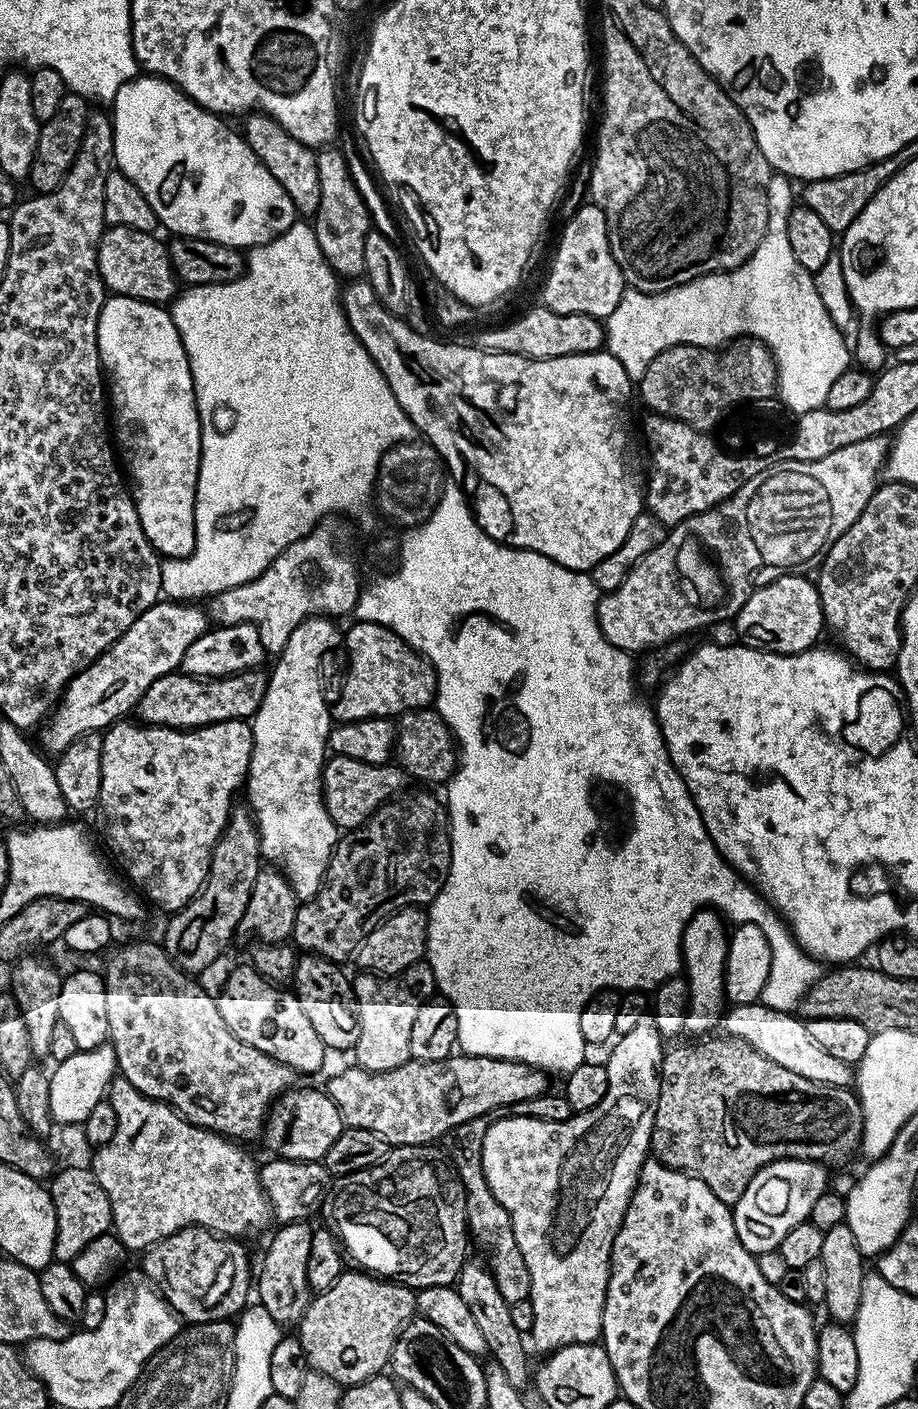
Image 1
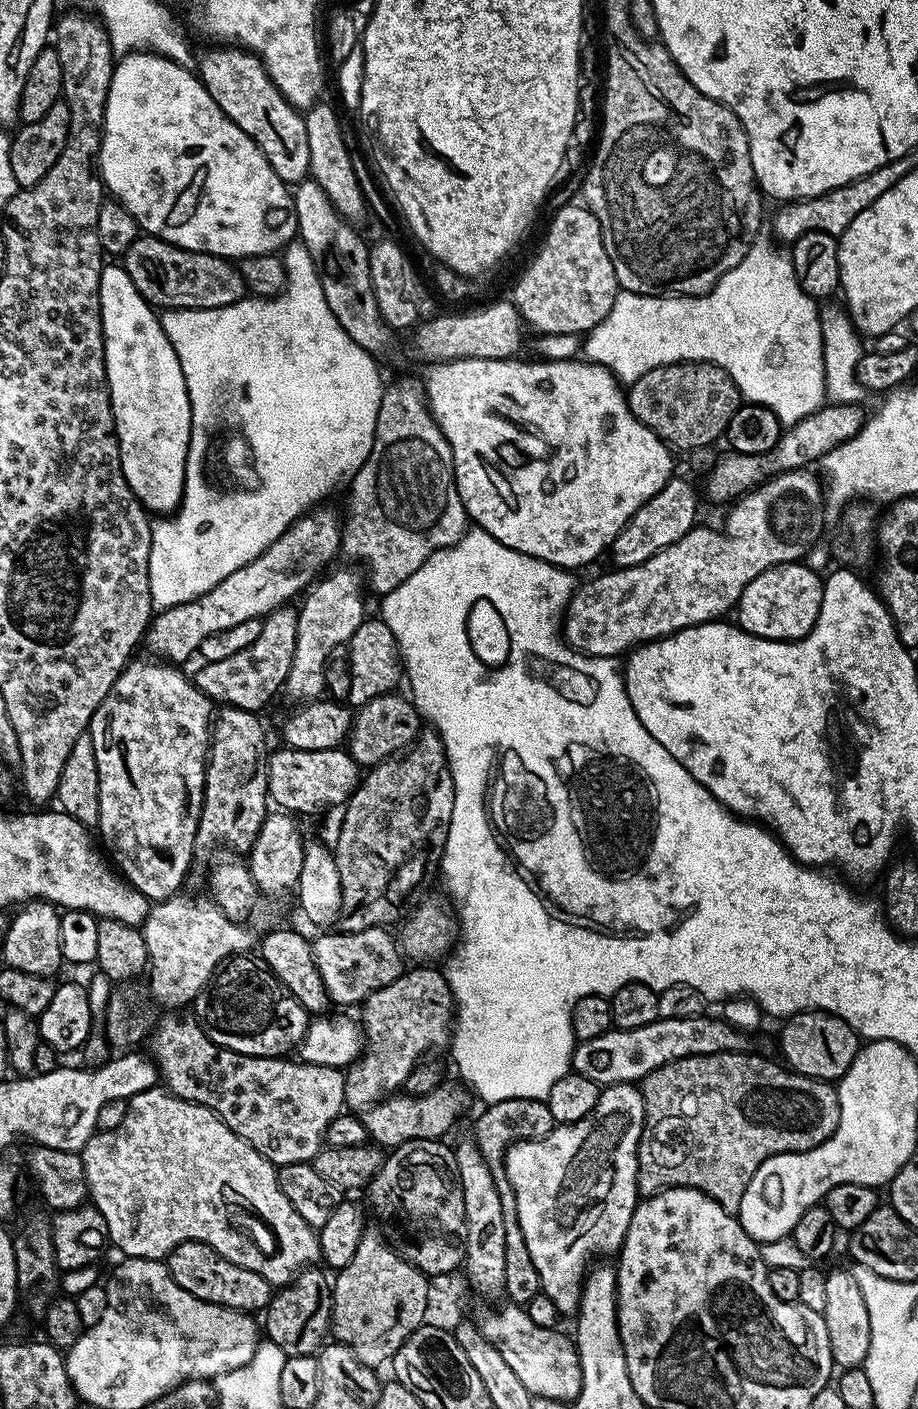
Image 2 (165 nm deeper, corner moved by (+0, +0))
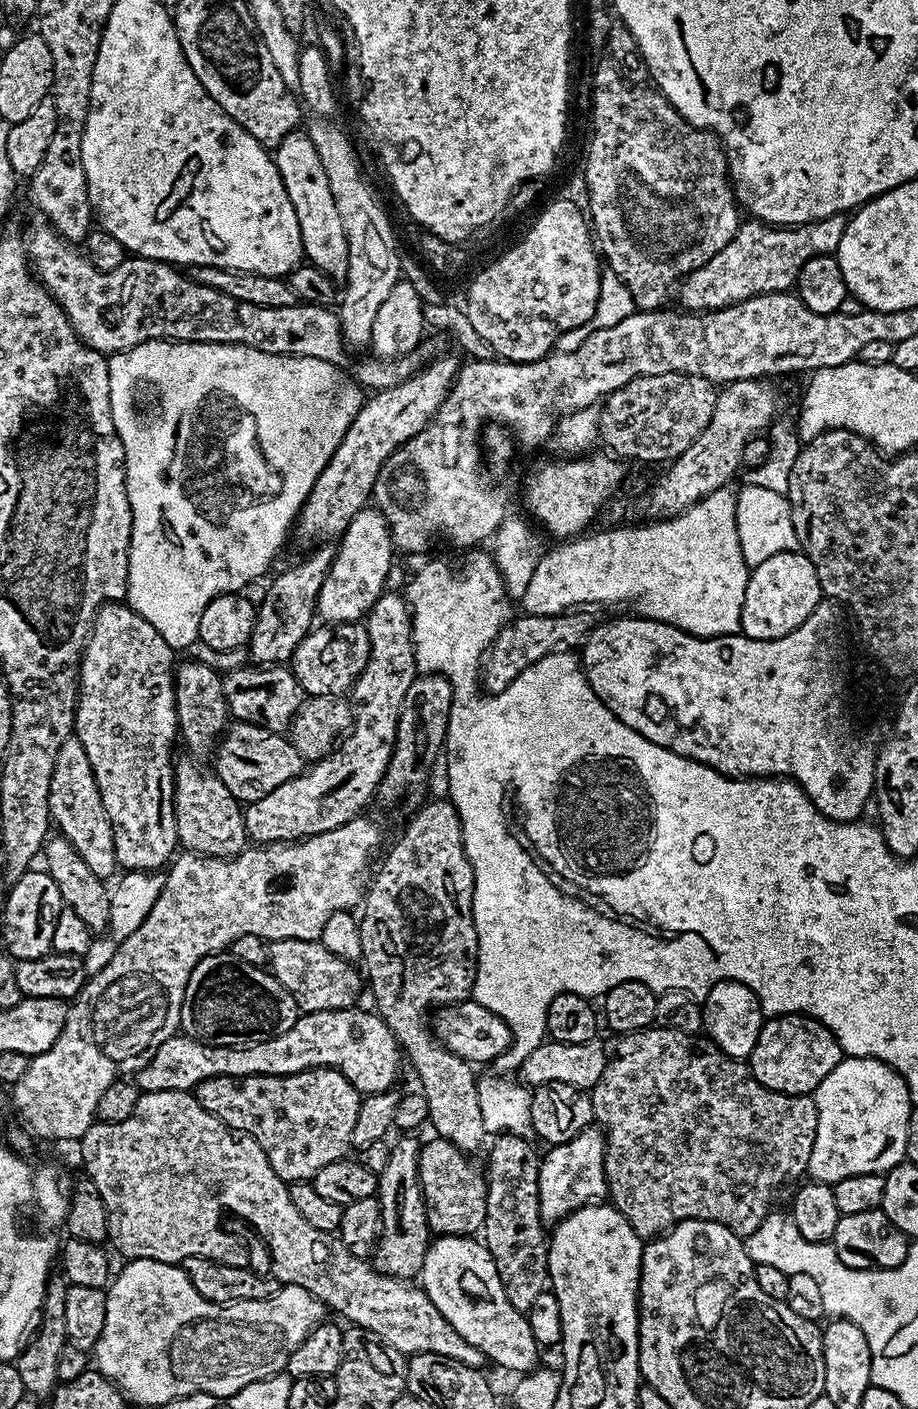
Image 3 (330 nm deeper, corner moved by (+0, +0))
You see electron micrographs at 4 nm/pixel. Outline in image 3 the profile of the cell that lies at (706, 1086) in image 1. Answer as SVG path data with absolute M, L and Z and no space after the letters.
M653 1026L645 1028L643 1032L630 1032L619 1037L620 1040L616 1044L616 1056L609 1059L608 1065L602 1070L602 1078L598 1078L598 1082L590 1089L592 1098L592 1114L595 1123L602 1129L606 1143L604 1146L604 1169L606 1170L606 1178L608 1179L608 1196L612 1207L624 1215L626 1222L630 1222L632 1229L639 1234L641 1238L655 1238L664 1235L669 1228L674 1227L678 1222L683 1220L709 1220L710 1222L718 1222L722 1226L726 1226L734 1235L741 1238L746 1238L750 1234L754 1234L758 1230L758 1226L762 1226L762 1222L768 1213L773 1211L774 1204L772 1204L772 1195L775 1194L776 1188L783 1186L787 1180L792 1180L795 1176L804 1176L808 1170L808 1163L810 1162L810 1154L814 1150L814 1138L818 1134L818 1110L816 1109L815 1099L811 1095L807 1096L791 1096L790 1094L782 1094L770 1090L766 1086L762 1086L762 1082L758 1082L758 1078L754 1078L751 1068L742 1060L735 1060L730 1058L717 1046L713 1040L708 1039L707 1035L697 1034L691 1036L690 1034L682 1034L678 1030L670 1030L669 1028L661 1028Z

